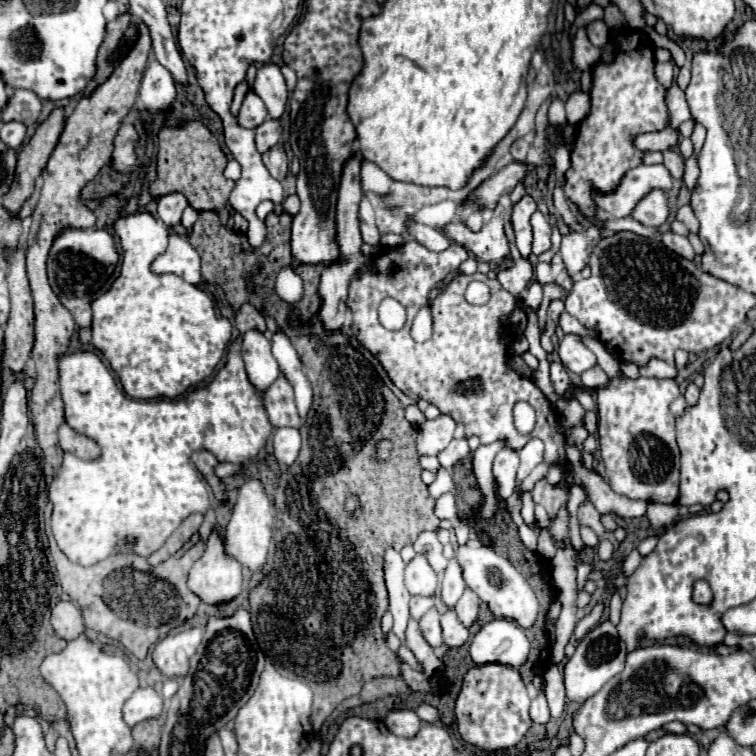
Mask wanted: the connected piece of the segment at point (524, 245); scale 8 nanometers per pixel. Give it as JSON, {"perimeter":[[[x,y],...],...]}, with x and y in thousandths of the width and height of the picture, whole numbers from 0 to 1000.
{"perimeter":[[[693,259],[688,267],[677,270],[677,302],[683,310],[683,328],[690,341],[701,341],[701,325],[704,325],[704,299],[701,286],[709,278],[709,267],[704,259]]]}

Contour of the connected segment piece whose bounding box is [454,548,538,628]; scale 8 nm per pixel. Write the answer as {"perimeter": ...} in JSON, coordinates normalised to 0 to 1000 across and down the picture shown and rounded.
{"perimeter":[[[606,725],[601,733],[603,743],[611,751],[611,765],[616,775],[635,788],[638,796],[646,799],[648,810],[656,817],[683,820],[690,831],[701,831],[712,815],[712,794],[704,783],[696,765],[664,735],[659,735],[651,725]]]}

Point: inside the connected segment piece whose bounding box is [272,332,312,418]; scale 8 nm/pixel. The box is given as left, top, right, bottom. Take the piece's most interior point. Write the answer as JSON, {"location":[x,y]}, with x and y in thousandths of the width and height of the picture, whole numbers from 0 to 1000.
{"location":[374,464]}

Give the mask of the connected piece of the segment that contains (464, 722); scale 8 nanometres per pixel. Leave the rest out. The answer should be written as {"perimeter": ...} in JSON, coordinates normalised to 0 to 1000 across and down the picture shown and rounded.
{"perimeter":[[[667,878],[627,881],[616,889],[611,913],[603,923],[601,947],[606,971],[614,981],[635,989],[638,995],[672,992],[688,984],[704,960],[701,952],[701,921],[688,897],[688,889]]]}

